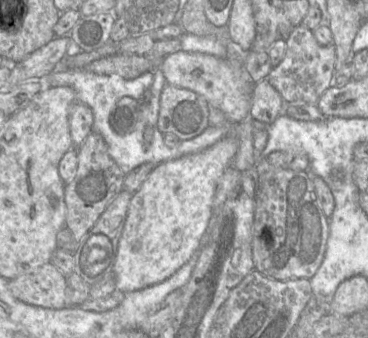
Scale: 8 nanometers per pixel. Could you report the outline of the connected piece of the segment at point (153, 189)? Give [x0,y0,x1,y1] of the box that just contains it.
[112,136,237,292]

